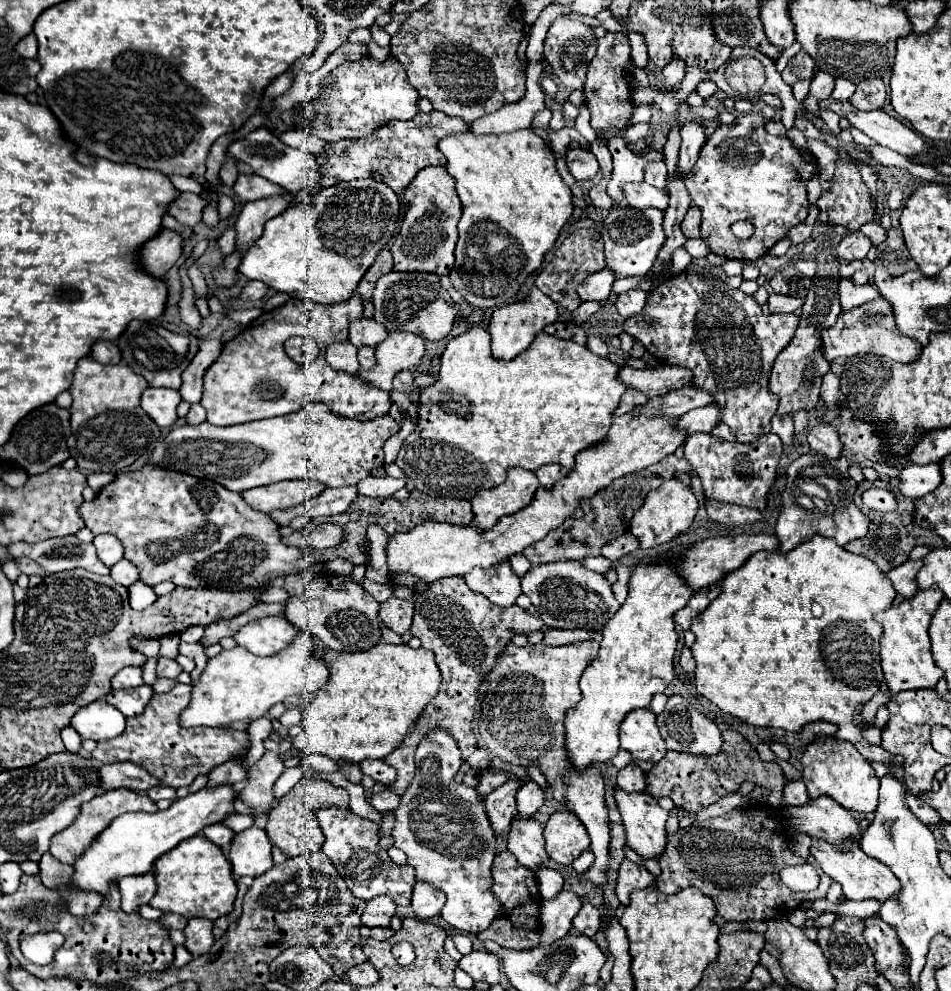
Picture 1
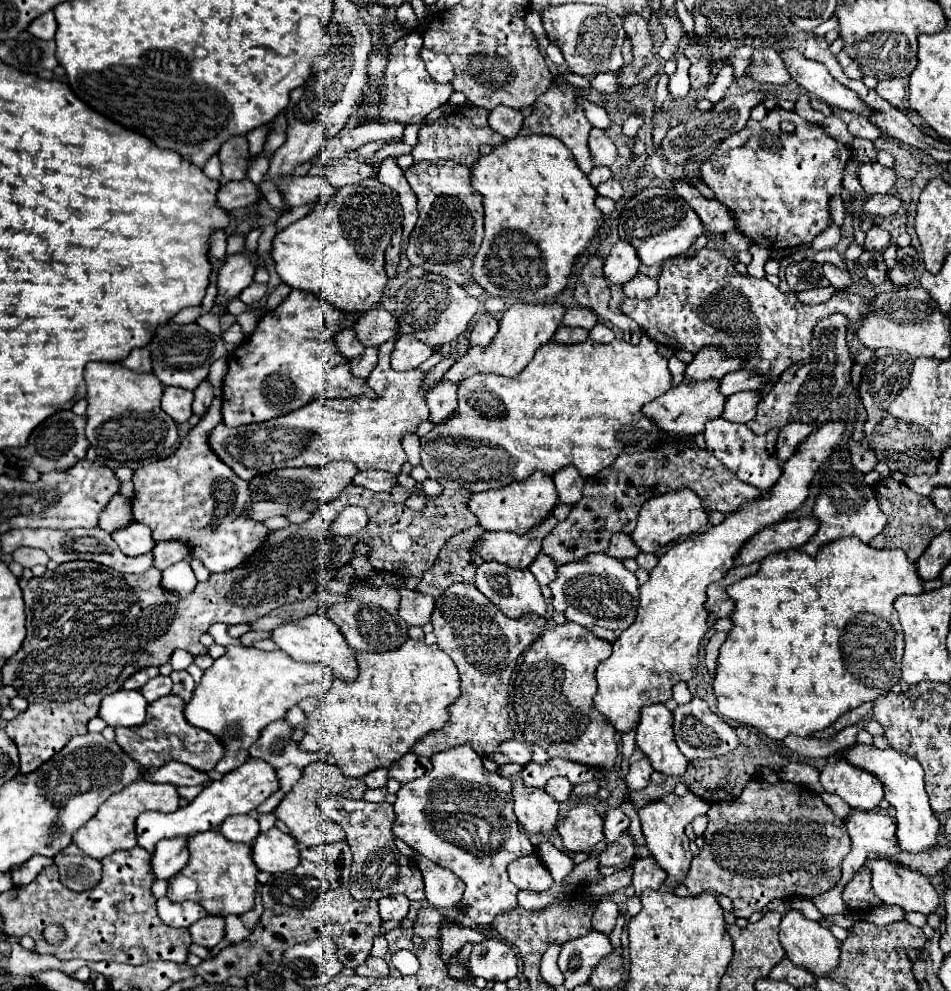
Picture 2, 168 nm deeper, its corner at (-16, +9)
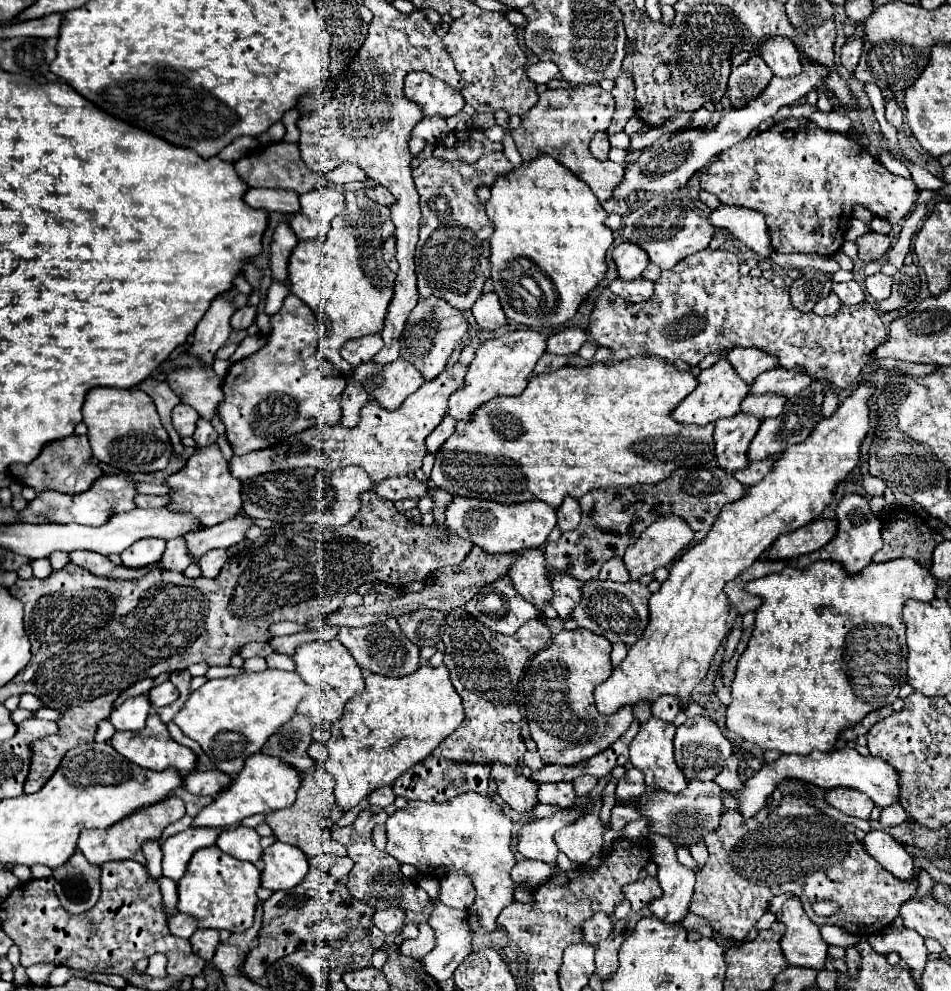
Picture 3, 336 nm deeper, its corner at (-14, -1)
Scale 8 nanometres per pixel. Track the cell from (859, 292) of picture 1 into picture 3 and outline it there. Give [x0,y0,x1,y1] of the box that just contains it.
[866,272,892,302]

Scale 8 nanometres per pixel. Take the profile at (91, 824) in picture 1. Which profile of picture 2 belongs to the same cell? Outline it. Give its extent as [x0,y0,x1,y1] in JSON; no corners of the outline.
[72,782,178,858]

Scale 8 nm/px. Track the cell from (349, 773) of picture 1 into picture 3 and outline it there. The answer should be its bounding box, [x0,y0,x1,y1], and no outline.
[368,786,394,808]

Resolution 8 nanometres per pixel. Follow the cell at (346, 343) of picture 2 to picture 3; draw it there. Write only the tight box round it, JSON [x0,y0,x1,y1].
[290,190,396,373]

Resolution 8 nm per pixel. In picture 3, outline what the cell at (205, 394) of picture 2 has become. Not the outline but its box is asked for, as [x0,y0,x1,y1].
[194,420,216,448]

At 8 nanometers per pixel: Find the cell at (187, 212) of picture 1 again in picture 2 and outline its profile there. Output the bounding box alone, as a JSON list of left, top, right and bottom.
[216,180,258,212]

